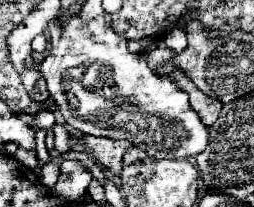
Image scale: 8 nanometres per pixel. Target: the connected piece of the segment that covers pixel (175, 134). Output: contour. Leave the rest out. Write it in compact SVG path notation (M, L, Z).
M78 16L70 18L66 28L54 28L50 32L50 54L42 62L42 76L48 82L48 92L56 100L62 118L70 122L74 128L80 128L84 134L106 136L106 138L126 138L134 146L146 150L152 158L194 158L208 144L208 128L202 124L198 114L188 104L186 92L178 90L178 86L168 76L156 76L142 54L128 52L126 40L116 36L112 28L106 26L106 18L98 16L88 24L82 24Z

